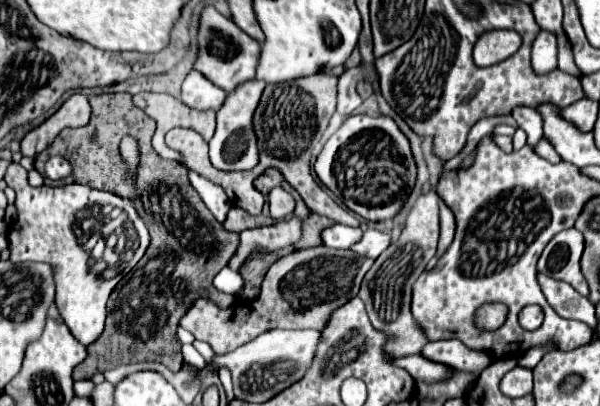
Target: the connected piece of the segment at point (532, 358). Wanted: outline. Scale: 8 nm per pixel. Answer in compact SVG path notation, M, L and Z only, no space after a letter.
M550 344L550 346L536 346L536 348L530 348L524 356L518 358L518 366L528 368L528 370L534 370L534 366L540 362L540 358L542 358L546 352L550 352L550 350L554 350L552 344Z

